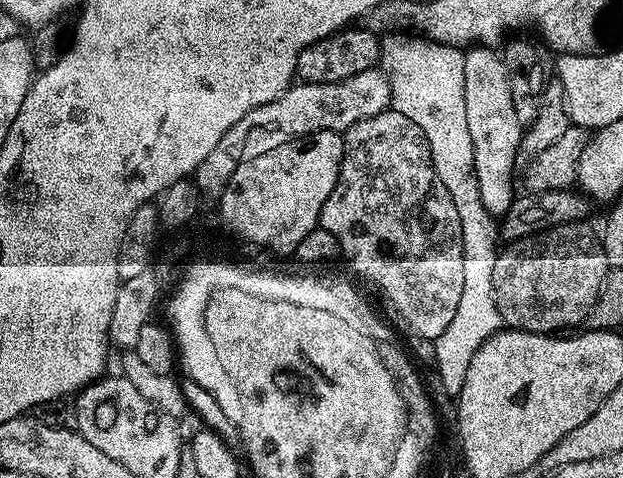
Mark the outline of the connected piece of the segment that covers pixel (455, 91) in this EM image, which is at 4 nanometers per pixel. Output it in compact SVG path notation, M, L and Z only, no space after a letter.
M412 31L386 33L380 38L380 43L379 67L387 75L387 83L391 87L391 107L399 115L407 115L407 119L411 119L411 123L415 123L415 127L419 127L419 131L427 135L433 166L435 171L439 171L443 187L447 187L451 200L455 202L455 211L459 211L459 227L463 227L463 295L451 323L447 323L443 335L437 337L434 347L437 377L447 392L457 395L463 387L463 379L467 379L467 367L471 367L475 351L479 351L481 344L503 325L493 290L495 263L499 252L499 221L489 214L487 207L483 207L483 199L479 197L479 183L475 175L475 147L471 147L471 130L467 128L467 103L463 99L465 53L456 45L444 45Z

